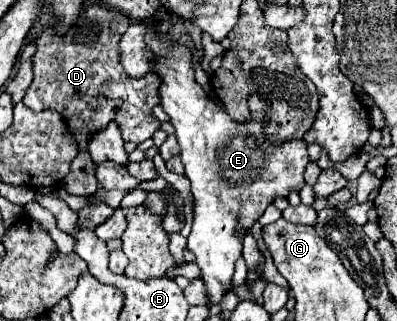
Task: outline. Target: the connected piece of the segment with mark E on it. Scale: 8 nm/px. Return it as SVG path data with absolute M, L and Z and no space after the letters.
M150 25L150 31L146 33L146 43L156 53L154 71L160 75L160 101L162 109L170 115L170 121L176 129L176 139L182 149L182 163L184 163L184 175L192 183L192 195L194 195L194 223L192 231L188 235L188 249L196 255L196 263L202 269L202 281L206 283L210 305L220 303L226 289L230 287L230 279L234 275L234 263L242 255L242 241L236 233L236 227L242 225L242 229L250 229L266 211L266 207L276 197L288 197L292 191L300 191L304 187L304 169L308 165L308 151L306 141L284 141L280 145L274 145L266 137L266 113L270 105L258 97L252 95L248 99L250 103L250 121L238 123L232 117L224 113L222 107L218 107L206 91L196 83L194 69L192 69L192 51L182 45L172 45L166 33L160 33L156 25Z

